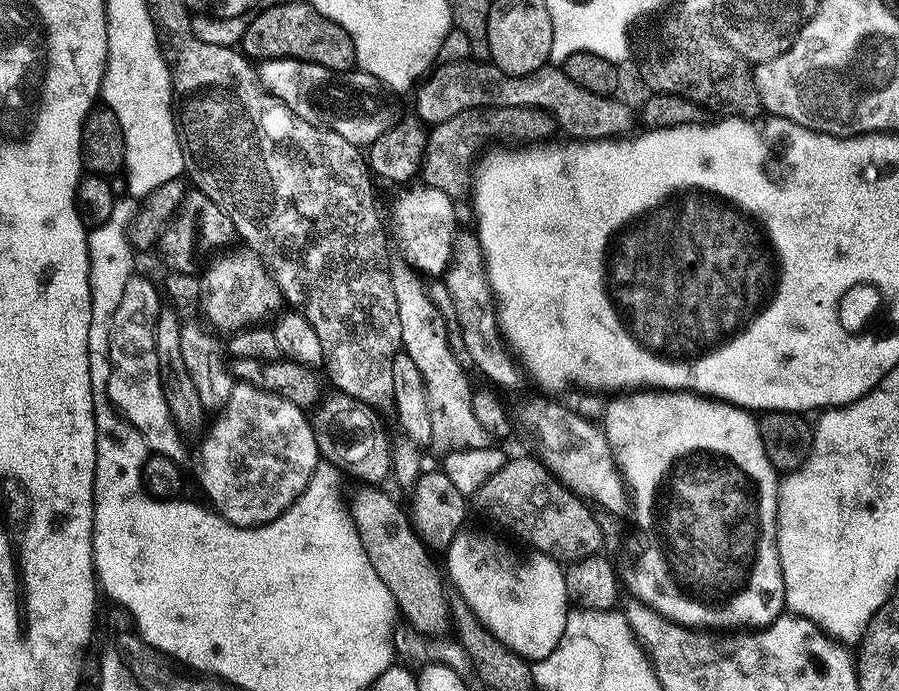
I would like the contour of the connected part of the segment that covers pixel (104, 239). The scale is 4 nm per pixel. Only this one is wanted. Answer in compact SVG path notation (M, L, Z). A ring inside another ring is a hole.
M118 198L114 202L114 210L110 210L110 218L102 226L88 232L88 281L90 282L90 334L88 335L88 361L90 362L90 390L94 400L110 398L108 379L112 377L110 362L110 334L114 322L114 310L118 310L118 302L122 302L122 294L126 290L126 282L137 271L137 253L130 239L130 229L136 220L138 204L131 198Z

